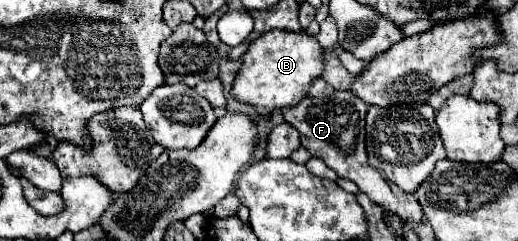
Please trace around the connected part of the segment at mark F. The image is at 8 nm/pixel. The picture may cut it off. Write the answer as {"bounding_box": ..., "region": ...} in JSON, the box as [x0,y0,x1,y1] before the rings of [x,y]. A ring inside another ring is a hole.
{"bounding_box":[283,91,423,223],"region":[[[335,91],[333,93],[333,107],[329,99],[313,99],[305,97],[299,105],[283,109],[283,117],[301,133],[301,145],[311,151],[313,157],[325,161],[327,167],[337,171],[339,177],[347,177],[357,183],[357,187],[369,195],[369,199],[381,205],[385,211],[399,215],[403,221],[419,223],[423,219],[423,211],[419,201],[413,195],[395,195],[383,175],[367,163],[365,153],[365,115],[367,103],[355,97],[351,91]],[[405,197],[405,201],[401,201]]]}

